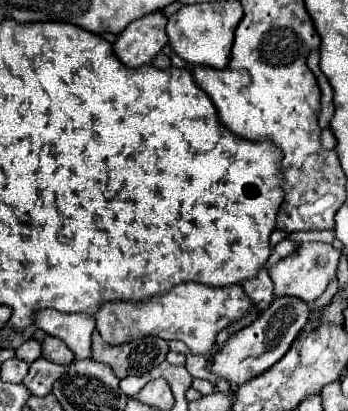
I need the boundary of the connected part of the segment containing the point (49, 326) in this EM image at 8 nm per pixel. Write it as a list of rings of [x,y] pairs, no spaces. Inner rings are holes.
[[[40,311],[36,313],[36,327],[44,329],[48,335],[60,337],[76,355],[76,359],[90,359],[90,335],[96,329],[96,319],[84,313],[60,313],[60,311]]]

